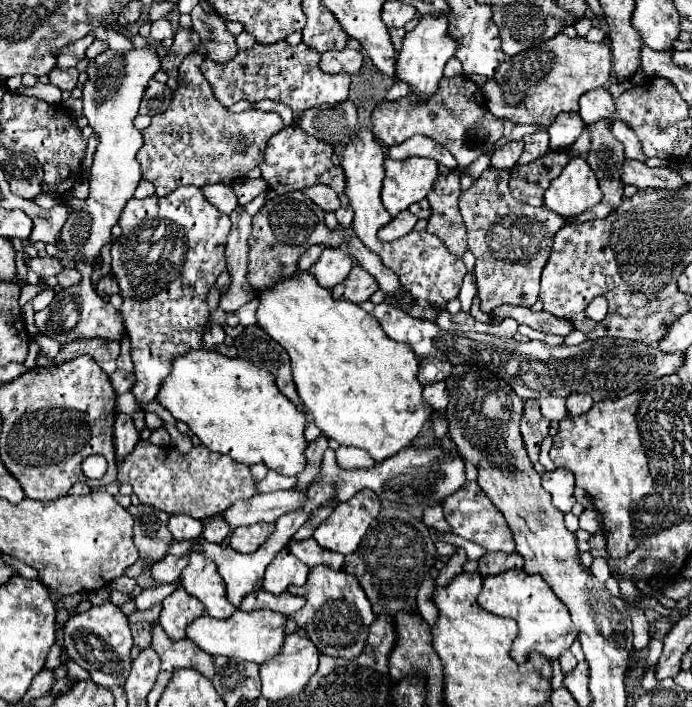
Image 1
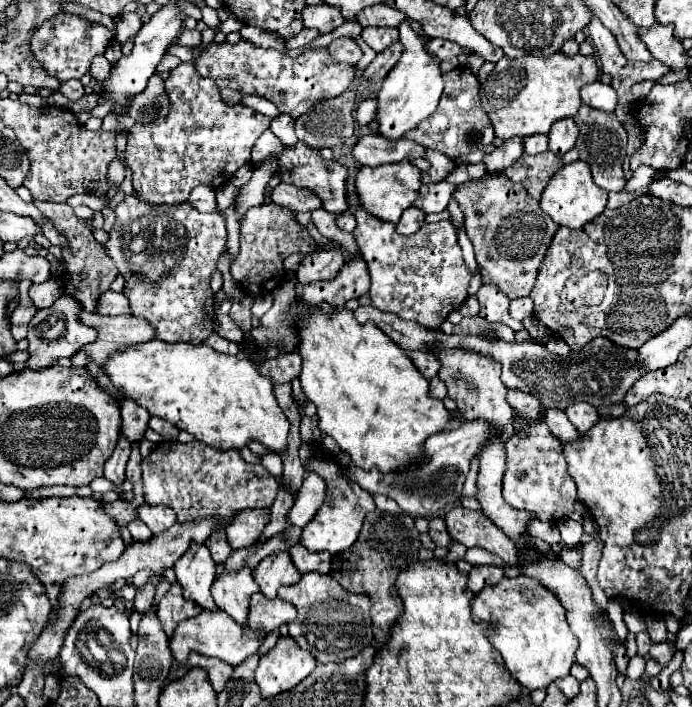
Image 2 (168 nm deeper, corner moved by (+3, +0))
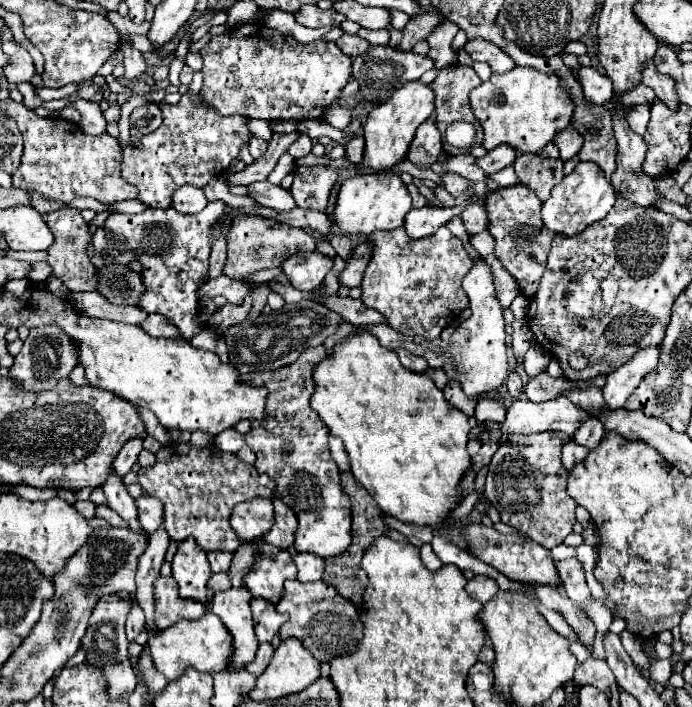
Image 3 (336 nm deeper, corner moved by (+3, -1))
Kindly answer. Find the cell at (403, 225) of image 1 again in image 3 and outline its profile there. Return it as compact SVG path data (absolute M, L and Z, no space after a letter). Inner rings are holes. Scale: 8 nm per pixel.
M466 202L454 208L432 208L432 206L424 206L424 208L412 208L406 216L406 234L410 238L424 238L430 236L432 232L436 232L436 228L440 228L442 224L446 224L450 218L458 216L464 210Z

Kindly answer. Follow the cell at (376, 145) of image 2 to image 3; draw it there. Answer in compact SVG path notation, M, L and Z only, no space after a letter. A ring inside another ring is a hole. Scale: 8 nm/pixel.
M354 136L346 142L346 156L356 164L364 160L364 138L362 136Z

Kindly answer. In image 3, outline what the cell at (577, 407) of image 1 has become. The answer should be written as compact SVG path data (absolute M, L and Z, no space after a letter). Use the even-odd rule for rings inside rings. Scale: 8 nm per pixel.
M594 416L586 418L580 428L576 430L576 434L572 436L576 440L576 444L586 446L586 448L596 448L596 444L600 444L604 436L604 426L600 424L600 420L596 420Z

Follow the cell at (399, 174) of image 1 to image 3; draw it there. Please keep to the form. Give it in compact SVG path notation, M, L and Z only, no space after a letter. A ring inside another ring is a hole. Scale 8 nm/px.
M380 172L380 174L356 174L342 182L336 210L334 210L334 222L346 232L346 234L364 234L376 230L394 230L404 224L404 216L412 208L412 198L402 182L402 178L394 172Z

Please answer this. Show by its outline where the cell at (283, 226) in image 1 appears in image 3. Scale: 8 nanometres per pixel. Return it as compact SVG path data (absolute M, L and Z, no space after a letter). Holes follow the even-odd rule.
M236 214L232 228L228 232L228 260L224 266L224 274L228 278L244 280L246 276L266 270L266 268L280 268L284 260L296 252L314 252L316 242L314 238L288 224L280 224L276 220L258 216L258 214Z

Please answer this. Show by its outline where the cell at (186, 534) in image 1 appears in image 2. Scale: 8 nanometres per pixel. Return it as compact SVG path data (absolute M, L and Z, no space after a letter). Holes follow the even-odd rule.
M140 505L136 509L136 515L140 521L144 521L152 533L160 533L160 531L166 531L168 527L172 527L176 523L176 513L170 509L170 507L164 507L164 505Z

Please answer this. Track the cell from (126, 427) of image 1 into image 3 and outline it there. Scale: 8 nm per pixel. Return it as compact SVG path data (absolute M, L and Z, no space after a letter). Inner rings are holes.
M110 470L110 476L106 478L104 486L102 486L104 494L106 494L106 500L108 500L108 506L118 512L128 524L130 524L130 530L134 532L144 532L140 528L140 522L138 522L138 512L136 512L136 504L134 504L134 498L128 494L124 482L120 476L116 476L114 470Z

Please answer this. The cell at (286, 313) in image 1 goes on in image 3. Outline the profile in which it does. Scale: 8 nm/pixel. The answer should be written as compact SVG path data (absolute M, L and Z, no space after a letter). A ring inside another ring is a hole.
M354 330L348 338L338 342L312 372L314 394L310 406L328 426L332 436L342 438L354 478L368 490L376 504L390 516L424 526L440 526L460 498L460 478L470 466L466 452L470 418L450 406L426 374L416 374L404 368L394 350L380 346L376 336L368 330Z

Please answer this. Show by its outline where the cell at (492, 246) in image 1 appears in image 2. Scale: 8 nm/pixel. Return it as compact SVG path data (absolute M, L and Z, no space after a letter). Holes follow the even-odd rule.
M504 173L482 177L480 181L466 181L454 191L460 209L464 213L466 233L474 245L478 267L482 269L484 283L498 285L510 299L528 297L538 267L550 247L550 241L556 233L556 223L544 215L540 203L520 187L512 183Z

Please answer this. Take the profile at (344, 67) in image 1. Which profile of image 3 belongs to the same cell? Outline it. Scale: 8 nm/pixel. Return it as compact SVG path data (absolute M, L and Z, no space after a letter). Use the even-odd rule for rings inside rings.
M342 34L342 36L336 40L336 46L338 46L344 54L348 54L350 58L356 58L356 56L360 56L362 52L366 52L370 44L368 44L366 40L362 40L360 36Z

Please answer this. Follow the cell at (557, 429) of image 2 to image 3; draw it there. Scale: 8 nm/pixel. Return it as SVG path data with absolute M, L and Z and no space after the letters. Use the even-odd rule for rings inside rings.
M570 438L570 440L564 444L564 448L562 448L562 464L564 464L568 470L572 470L572 464L584 460L586 454L588 454L588 448L576 444L576 442Z

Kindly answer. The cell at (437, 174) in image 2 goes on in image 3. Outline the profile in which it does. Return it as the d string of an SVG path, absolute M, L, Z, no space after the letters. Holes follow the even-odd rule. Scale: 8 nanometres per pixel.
M430 116L416 130L416 136L414 136L414 140L412 140L410 148L408 148L406 158L412 164L420 166L420 168L430 168L434 162L438 162L438 158L444 152L444 148L440 144L440 138L442 138L442 134L440 134L440 130L436 128L436 124L434 124L434 120Z

